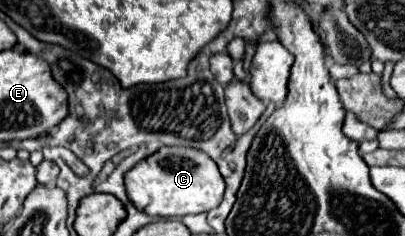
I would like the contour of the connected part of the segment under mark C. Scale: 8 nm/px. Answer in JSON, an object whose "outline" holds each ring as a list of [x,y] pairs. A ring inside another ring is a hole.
{"outline":[[[162,147],[154,155],[134,165],[124,175],[124,185],[134,207],[152,217],[206,213],[214,209],[224,195],[224,179],[216,163],[204,151],[192,147]]]}

